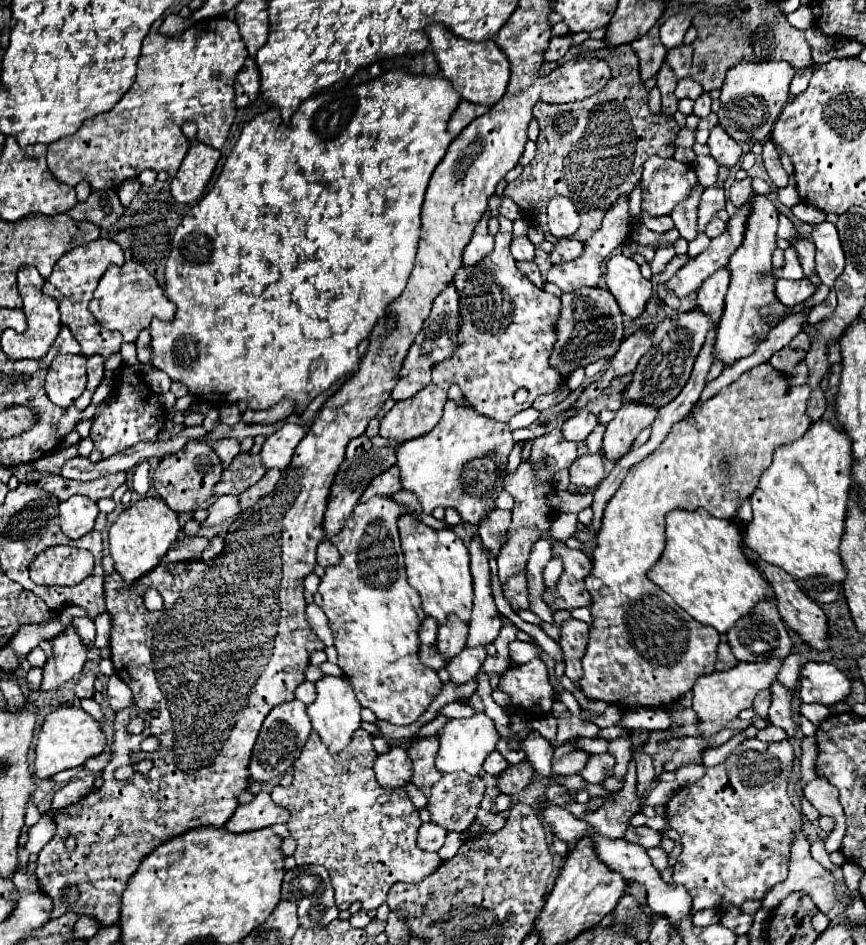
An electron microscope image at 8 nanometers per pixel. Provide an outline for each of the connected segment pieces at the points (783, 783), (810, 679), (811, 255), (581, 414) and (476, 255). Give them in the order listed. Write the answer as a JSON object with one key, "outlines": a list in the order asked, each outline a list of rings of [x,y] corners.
{"outlines":[[[[751,737],[751,739],[745,739],[743,743],[737,745],[737,749],[729,755],[729,759],[721,765],[715,765],[715,767],[709,767],[707,773],[693,785],[687,785],[687,787],[681,787],[671,799],[669,803],[665,805],[665,819],[669,823],[671,829],[675,829],[679,833],[679,841],[683,845],[683,851],[673,867],[673,877],[671,877],[671,885],[681,885],[687,889],[687,893],[691,895],[693,899],[693,907],[691,907],[691,915],[695,911],[701,911],[701,909],[711,909],[711,911],[725,911],[729,907],[741,907],[747,899],[763,899],[765,893],[785,881],[787,877],[787,867],[789,867],[789,853],[791,853],[791,845],[793,845],[793,837],[797,833],[797,829],[801,829],[803,821],[801,821],[801,811],[791,803],[791,797],[789,797],[789,779],[791,779],[791,773],[793,773],[793,747],[787,739],[783,741],[777,741],[777,743],[763,743],[759,741],[757,737]]],[[[809,661],[801,669],[797,697],[801,703],[819,703],[831,707],[849,695],[849,677],[831,663]]],[[[801,237],[795,243],[795,249],[797,249],[797,255],[799,255],[799,261],[801,261],[805,277],[811,277],[813,271],[815,271],[815,245],[809,239]]],[[[581,409],[573,417],[569,417],[567,421],[563,421],[561,433],[563,433],[563,437],[567,441],[579,443],[579,441],[585,441],[587,439],[587,435],[593,431],[595,425],[597,425],[597,417],[591,411]]],[[[487,215],[477,223],[477,229],[469,241],[469,245],[463,249],[463,267],[477,265],[487,253],[493,249],[493,237],[487,231]]]]}

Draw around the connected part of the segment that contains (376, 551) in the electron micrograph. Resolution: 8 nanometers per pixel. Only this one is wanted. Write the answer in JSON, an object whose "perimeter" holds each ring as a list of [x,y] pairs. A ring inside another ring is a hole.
{"perimeter":[[[371,497],[367,503],[357,503],[351,517],[345,521],[343,529],[331,537],[331,543],[339,549],[339,563],[325,569],[319,583],[319,593],[323,597],[321,609],[325,611],[329,625],[335,635],[335,647],[339,655],[339,667],[351,681],[355,695],[363,707],[369,707],[377,719],[389,721],[393,725],[409,725],[427,709],[433,697],[441,691],[441,681],[437,673],[425,667],[417,659],[417,627],[425,619],[421,611],[419,593],[407,583],[403,553],[399,545],[397,521],[403,513],[417,517],[415,509],[393,497]]]}

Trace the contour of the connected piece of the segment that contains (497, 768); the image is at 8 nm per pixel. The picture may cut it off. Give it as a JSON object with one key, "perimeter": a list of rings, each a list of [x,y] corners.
{"perimeter":[[[493,751],[489,755],[489,759],[485,759],[485,763],[483,763],[483,771],[489,773],[489,775],[499,775],[499,773],[503,773],[507,769],[507,765],[509,763],[505,761],[505,757],[499,751]]]}

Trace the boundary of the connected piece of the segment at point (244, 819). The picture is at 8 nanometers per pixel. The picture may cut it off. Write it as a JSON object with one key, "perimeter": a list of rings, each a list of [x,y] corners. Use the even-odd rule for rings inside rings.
{"perimeter":[[[259,793],[259,795],[255,795],[255,799],[251,803],[239,805],[235,809],[235,813],[231,815],[231,819],[225,823],[225,829],[229,833],[245,833],[245,831],[257,831],[257,829],[263,829],[263,827],[271,827],[275,823],[285,823],[287,819],[289,819],[289,813],[283,807],[277,807],[269,799],[269,793]]]}

